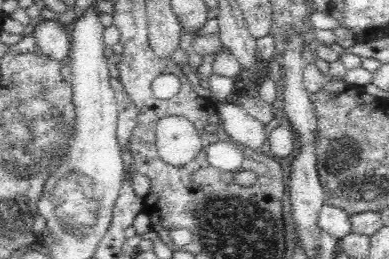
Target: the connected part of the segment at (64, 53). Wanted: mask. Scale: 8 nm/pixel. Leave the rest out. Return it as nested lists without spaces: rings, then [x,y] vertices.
[[[45,20],[36,23],[32,34],[36,37],[36,44],[47,58],[53,61],[70,59],[72,43],[64,30],[64,26],[57,21]]]

